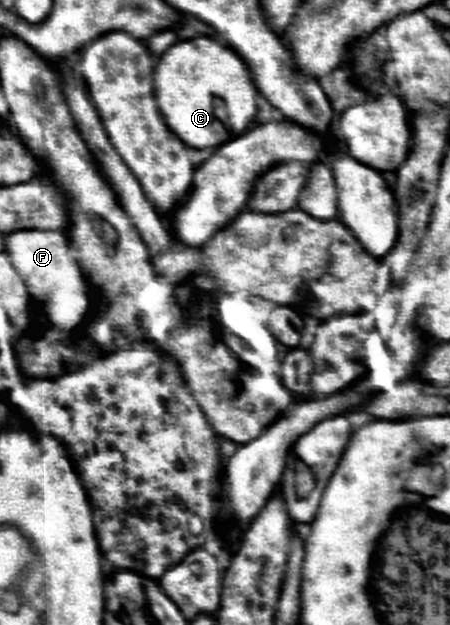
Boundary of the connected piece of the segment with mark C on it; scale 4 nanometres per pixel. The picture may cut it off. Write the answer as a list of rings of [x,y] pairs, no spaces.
[[[215,42],[179,43],[176,47],[169,48],[167,56],[160,63],[158,60],[157,70],[153,75],[159,114],[167,122],[171,134],[179,140],[180,144],[188,148],[196,147],[197,150],[203,151],[202,153],[222,147],[228,139],[232,138],[233,133],[248,130],[256,122],[255,114],[259,111],[259,103],[261,107],[261,99],[247,64],[222,42]]]

